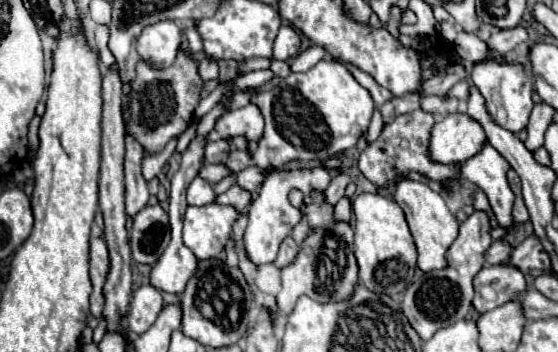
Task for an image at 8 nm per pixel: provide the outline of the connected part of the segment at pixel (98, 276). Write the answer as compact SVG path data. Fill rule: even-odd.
M94 235L90 239L90 281L92 281L92 295L90 295L90 313L100 317L102 313L102 285L106 281L106 273L110 269L108 249L102 237Z

